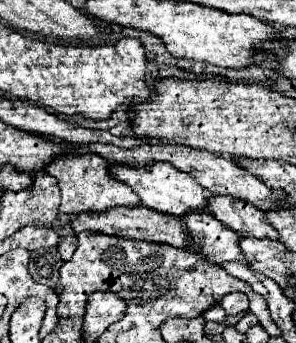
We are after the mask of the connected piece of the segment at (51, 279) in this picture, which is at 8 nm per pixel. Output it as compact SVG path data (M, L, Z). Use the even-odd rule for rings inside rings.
M41 248L41 250L31 252L29 274L33 276L35 282L55 288L61 264L63 264L63 260L59 258L57 248Z

